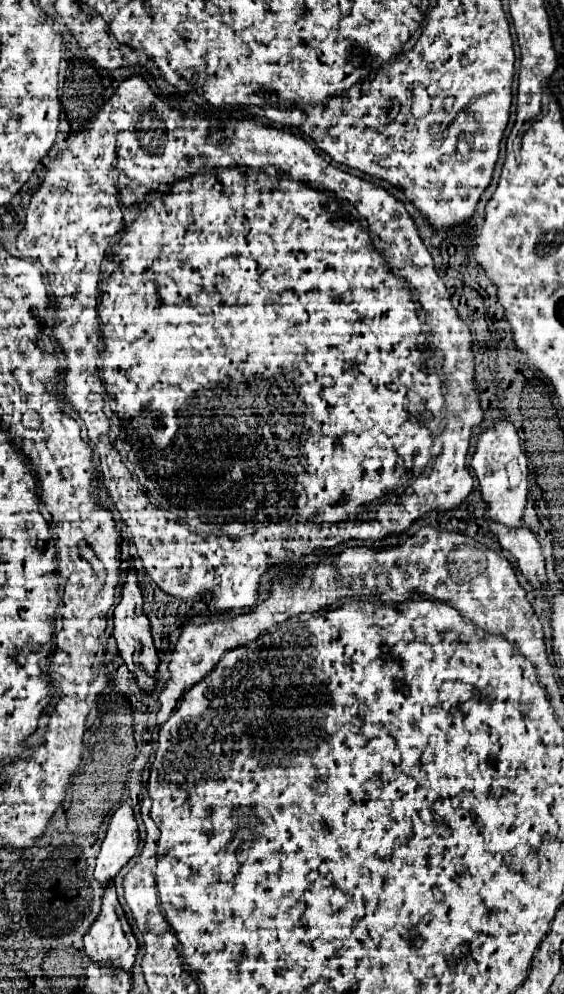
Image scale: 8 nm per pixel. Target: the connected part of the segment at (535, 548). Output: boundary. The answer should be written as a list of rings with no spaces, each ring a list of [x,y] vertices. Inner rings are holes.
[[[485,517],[485,521],[489,529],[497,535],[501,547],[507,549],[515,557],[517,567],[529,579],[529,583],[533,587],[541,587],[547,575],[545,575],[545,559],[543,559],[535,533],[525,525],[505,527],[501,523],[493,523],[489,517]]]

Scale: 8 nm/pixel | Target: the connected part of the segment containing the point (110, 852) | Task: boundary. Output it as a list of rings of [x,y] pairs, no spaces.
[[[121,803],[119,809],[113,811],[105,839],[101,843],[101,851],[97,855],[95,879],[105,887],[121,867],[135,855],[139,845],[137,821],[133,817],[133,807],[129,803]]]

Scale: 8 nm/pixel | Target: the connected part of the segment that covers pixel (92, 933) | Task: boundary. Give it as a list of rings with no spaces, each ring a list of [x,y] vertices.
[[[109,883],[109,887],[105,887],[105,895],[103,895],[103,907],[99,917],[93,921],[93,925],[89,927],[89,931],[83,937],[83,945],[87,955],[97,961],[97,963],[111,963],[111,965],[119,965],[125,971],[131,971],[133,963],[135,963],[135,955],[137,955],[137,939],[131,931],[131,925],[127,923],[127,917],[117,901],[115,895],[115,885]]]

